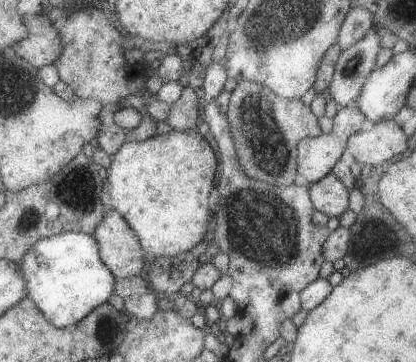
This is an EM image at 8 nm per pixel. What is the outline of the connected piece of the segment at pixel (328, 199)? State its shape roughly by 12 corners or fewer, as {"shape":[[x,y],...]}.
{"shape":[[330,172],[309,184],[315,211],[337,217],[348,209],[347,190]]}

